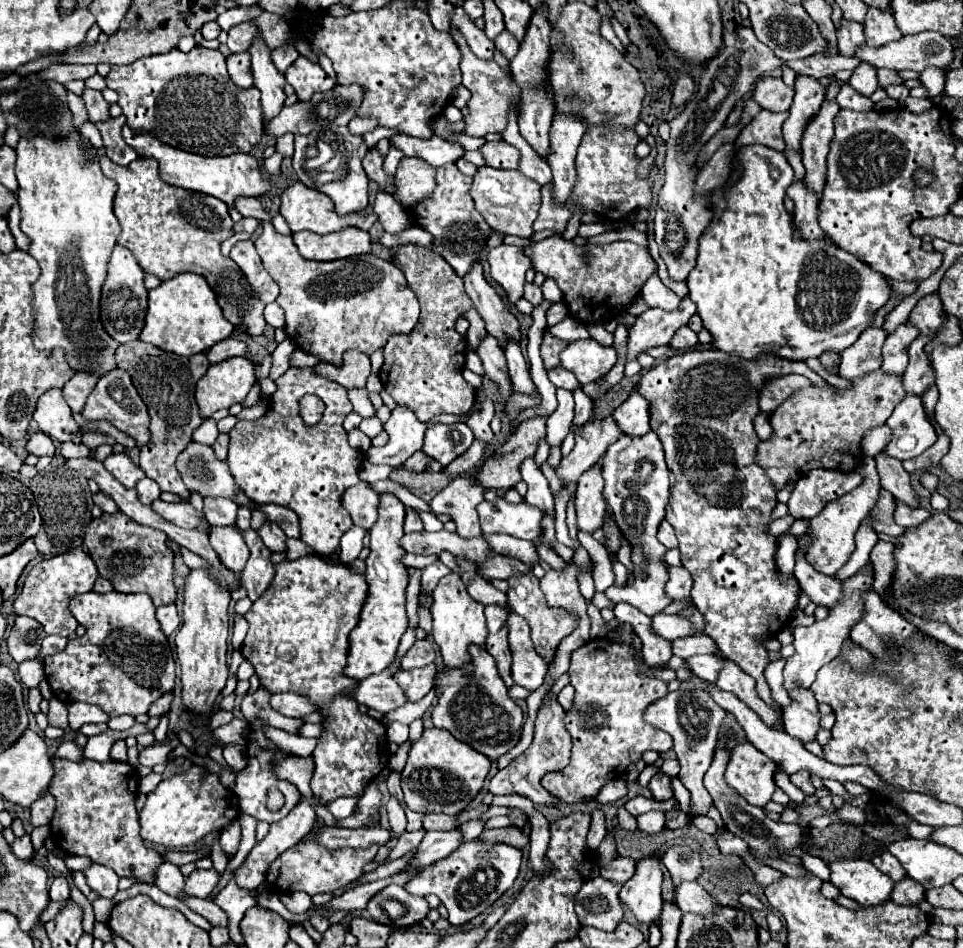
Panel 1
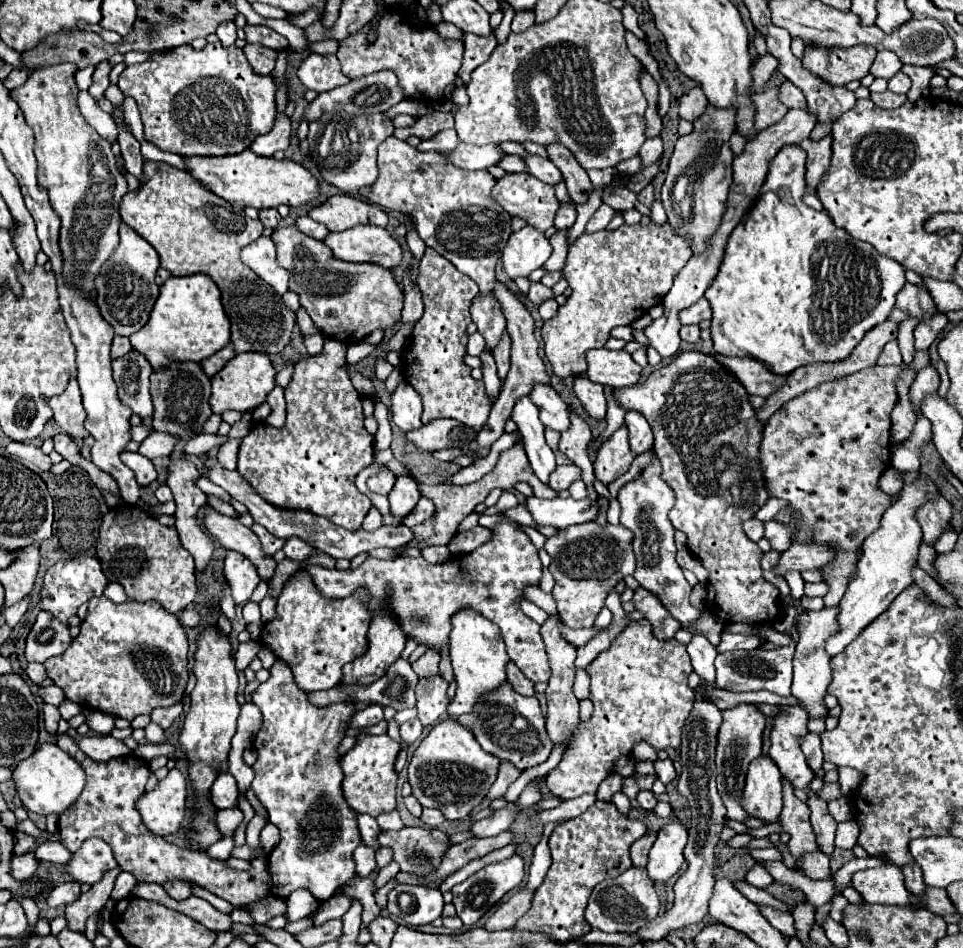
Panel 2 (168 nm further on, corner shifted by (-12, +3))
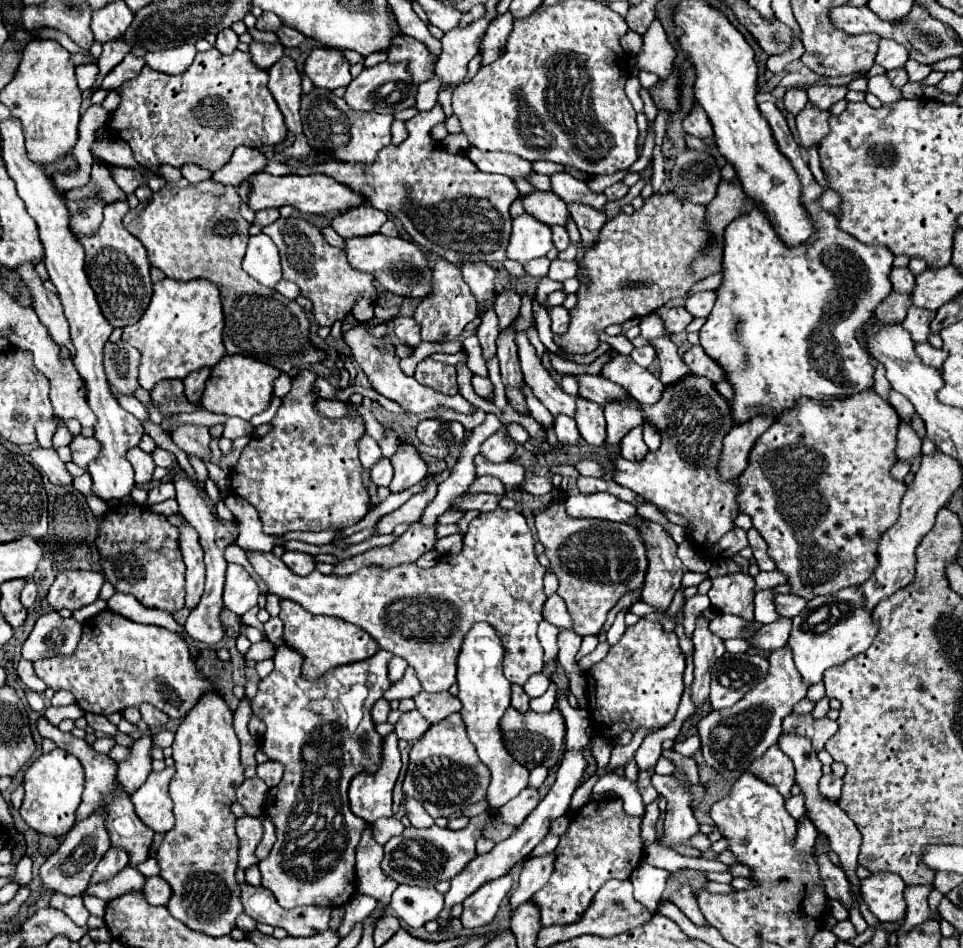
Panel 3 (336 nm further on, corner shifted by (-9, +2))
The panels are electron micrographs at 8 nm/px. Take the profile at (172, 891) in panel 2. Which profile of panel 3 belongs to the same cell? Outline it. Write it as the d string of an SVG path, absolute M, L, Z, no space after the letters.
M146 877L144 897L150 905L166 905L170 901L170 885L162 881L162 877Z

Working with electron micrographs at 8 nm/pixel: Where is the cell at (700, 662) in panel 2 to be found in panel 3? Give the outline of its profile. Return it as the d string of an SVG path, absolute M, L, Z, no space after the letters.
M696 593L694 597L688 597L686 603L684 603L684 629L686 629L686 635L692 637L694 633L694 627L696 627L696 617L710 607L710 599L706 595L700 595Z

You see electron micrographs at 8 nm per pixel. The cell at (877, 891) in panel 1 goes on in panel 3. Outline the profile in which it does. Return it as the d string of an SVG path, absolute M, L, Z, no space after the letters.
M872 873L868 879L862 879L862 899L870 907L870 911L882 923L902 923L906 915L906 901L904 901L904 881L896 873Z

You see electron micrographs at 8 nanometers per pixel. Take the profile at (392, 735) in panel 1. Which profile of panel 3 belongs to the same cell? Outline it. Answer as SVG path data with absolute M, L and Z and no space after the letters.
M418 711L402 713L398 723L396 723L396 735L400 739L406 739L408 743L418 741L428 729L430 729L430 723L424 721L424 717Z

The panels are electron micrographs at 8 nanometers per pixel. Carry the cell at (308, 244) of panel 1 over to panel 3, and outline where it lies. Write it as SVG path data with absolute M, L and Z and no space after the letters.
M374 233L368 237L354 237L346 241L348 263L358 269L370 273L386 291L406 297L406 299L424 299L432 291L432 269L428 267L428 259L424 251L402 237L386 237L382 233Z

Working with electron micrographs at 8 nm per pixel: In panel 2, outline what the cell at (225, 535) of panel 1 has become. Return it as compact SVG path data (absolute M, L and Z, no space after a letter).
M227 550L225 556L225 578L231 584L235 604L245 604L255 586L261 582L259 574L255 572L255 564L251 564L247 556L239 556L239 552L233 550Z

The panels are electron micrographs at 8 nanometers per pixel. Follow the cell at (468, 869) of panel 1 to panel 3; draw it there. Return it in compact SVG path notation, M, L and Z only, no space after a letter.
M504 875L500 879L488 881L486 885L482 885L478 891L474 891L468 901L464 901L464 911L462 911L462 925L468 929L476 929L476 927L484 927L488 925L496 913L498 907L502 903L502 899L506 897L506 893L512 887L512 879L510 875Z

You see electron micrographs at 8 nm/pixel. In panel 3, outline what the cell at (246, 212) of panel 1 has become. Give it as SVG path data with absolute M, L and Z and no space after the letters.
M326 227L326 229L322 229L322 233L324 233L324 239L332 245L332 247L336 247L336 249L342 249L344 251L344 239L332 229L332 227Z

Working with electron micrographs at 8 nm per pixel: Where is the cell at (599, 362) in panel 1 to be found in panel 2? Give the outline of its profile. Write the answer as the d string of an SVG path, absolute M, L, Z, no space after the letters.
M597 348L587 352L587 376L597 384L609 384L613 388L633 386L641 370L643 368L625 350Z

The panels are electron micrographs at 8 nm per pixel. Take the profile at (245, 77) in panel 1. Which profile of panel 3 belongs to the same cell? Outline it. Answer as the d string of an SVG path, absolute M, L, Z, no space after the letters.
M252 41L250 55L252 55L252 61L260 69L270 69L284 55L284 47L280 43L256 43L256 41Z

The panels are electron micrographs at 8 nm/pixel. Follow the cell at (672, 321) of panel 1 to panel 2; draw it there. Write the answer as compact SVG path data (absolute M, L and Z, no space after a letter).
M705 298L697 300L695 304L685 308L683 312L679 312L679 320L681 320L683 326L699 324L701 320L707 320L707 318L711 318L711 306L709 306L709 302Z

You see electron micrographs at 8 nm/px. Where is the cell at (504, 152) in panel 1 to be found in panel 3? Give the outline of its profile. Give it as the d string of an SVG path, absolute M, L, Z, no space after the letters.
M556 173L550 177L552 179L552 191L562 197L566 203L584 203L588 207L594 209L602 209L606 207L606 195L604 193L594 193L592 189L588 189L588 185L576 177L572 177L570 173Z

